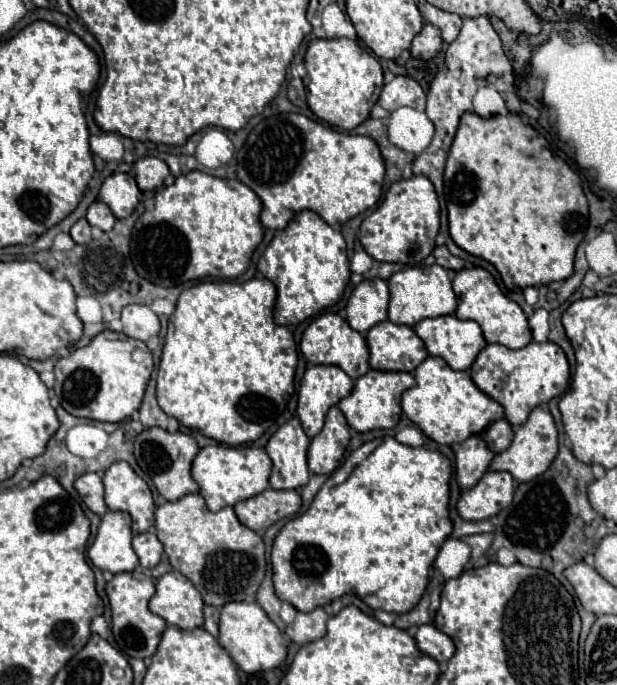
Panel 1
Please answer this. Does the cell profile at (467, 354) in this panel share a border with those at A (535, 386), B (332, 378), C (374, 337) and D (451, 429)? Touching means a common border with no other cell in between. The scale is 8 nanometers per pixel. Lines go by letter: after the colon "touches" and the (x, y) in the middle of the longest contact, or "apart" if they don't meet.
A: touches (476, 356)
B: apart
C: touches (421, 340)
D: touches (446, 363)

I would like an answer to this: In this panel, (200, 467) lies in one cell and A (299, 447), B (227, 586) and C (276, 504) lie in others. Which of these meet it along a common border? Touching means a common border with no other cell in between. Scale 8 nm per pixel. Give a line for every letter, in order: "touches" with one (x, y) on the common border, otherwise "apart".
A: touches (271, 465)
B: touches (208, 507)
C: touches (251, 496)

